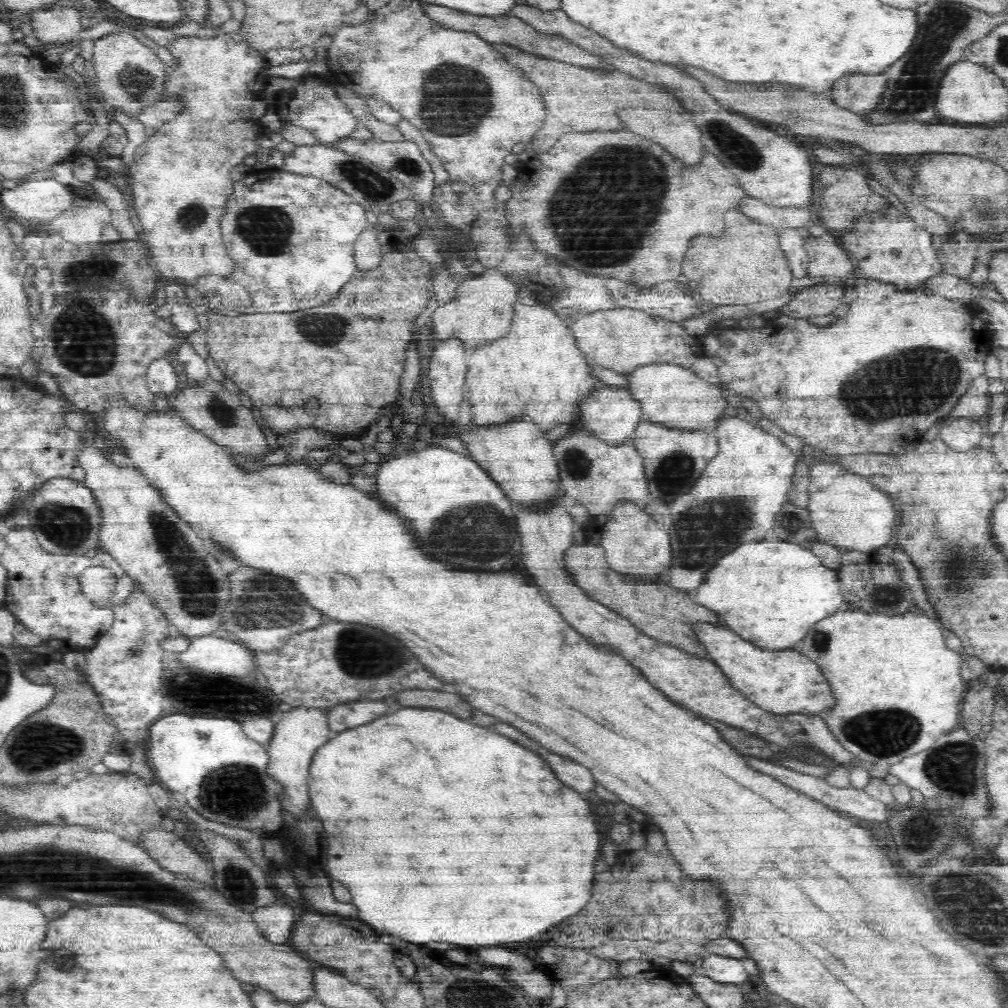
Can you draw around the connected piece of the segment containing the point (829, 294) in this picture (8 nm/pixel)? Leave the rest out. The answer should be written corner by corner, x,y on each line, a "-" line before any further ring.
823,281
822,284
802,288
779,310
781,314
795,319
808,319
830,314
834,308
842,304
844,304
842,288

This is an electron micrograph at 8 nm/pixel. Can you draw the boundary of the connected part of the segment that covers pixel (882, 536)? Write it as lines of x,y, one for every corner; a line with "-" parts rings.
813,458
807,489
809,522
817,532
818,542
862,552
892,543
888,540
892,538
892,528
898,520
894,504
890,496
878,490
868,478
860,478
860,474
850,474
836,462

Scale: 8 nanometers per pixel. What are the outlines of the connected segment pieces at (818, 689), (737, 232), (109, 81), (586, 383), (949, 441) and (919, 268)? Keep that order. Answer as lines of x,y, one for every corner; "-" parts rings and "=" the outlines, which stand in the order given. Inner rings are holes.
694,619
688,622
696,638
703,643
706,656
712,659
740,692
758,706
776,714
786,712
821,713
832,704
832,695
824,675
807,656
794,648
768,650
742,638
735,630
723,623
712,624
=
736,208
728,210
726,226
728,228
720,236
694,236
684,254
681,274
698,282
696,294
701,302
714,307
746,305
786,295
793,278
785,252
778,244
776,230
770,224
750,220
-
738,272
742,272
742,278
738,278
=
116,32
115,34
106,34
100,36
94,41
92,48
91,62
94,64
93,68
98,77
98,86
101,98
116,108
121,108
125,114
136,117
136,114
143,109
143,107
150,107
156,104
156,100
160,96
160,92
164,90
164,76
166,76
166,64
160,60
155,50
152,50
133,35
124,32
=
539,301
535,305
526,305
518,303
515,306
513,312
513,319
511,320
511,326
506,335
494,341
485,341
482,345
479,345
476,349
469,351
468,355
468,390
470,390
470,404
472,404
472,416
474,416
474,422
476,424
492,424
492,422
504,422
504,420
510,420
518,414
528,414
536,424
540,424
540,430
550,430
562,422
570,423
573,420
576,404
590,391
592,388
600,383
600,380
595,376
596,366
591,366
586,359
584,352
580,351
576,341
576,334
571,326
567,326
566,322
571,319
556,312
545,301
=
958,417
952,418
950,422
944,422
937,426
935,436
940,437
952,450
964,452
972,447
978,447
981,437
986,431
986,426
981,424
981,420
974,418
=
895,206
883,217
878,213
862,217
854,230
844,233
840,244
854,260
855,268
900,291
922,288
927,280
944,272
938,251
932,247
932,233

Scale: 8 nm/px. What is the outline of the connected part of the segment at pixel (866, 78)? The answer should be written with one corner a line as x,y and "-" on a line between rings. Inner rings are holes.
852,71
844,74
844,78
837,78
829,92
838,106
867,115
882,102
887,80
884,73
870,75

